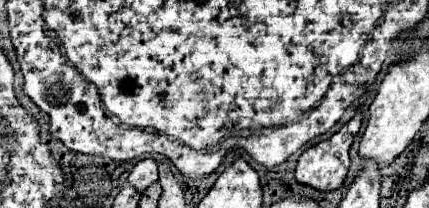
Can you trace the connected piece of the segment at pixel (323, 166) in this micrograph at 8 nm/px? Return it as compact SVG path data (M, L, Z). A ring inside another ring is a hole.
M357 114L351 122L343 124L341 130L337 134L333 134L329 140L323 140L319 144L315 144L313 148L307 148L301 156L299 156L299 162L297 162L297 168L295 168L295 180L299 184L307 184L319 192L331 192L331 190L337 190L345 178L347 178L347 170L349 170L349 148L351 148L351 142L355 138L355 134L359 132L359 126L361 126L361 114Z

